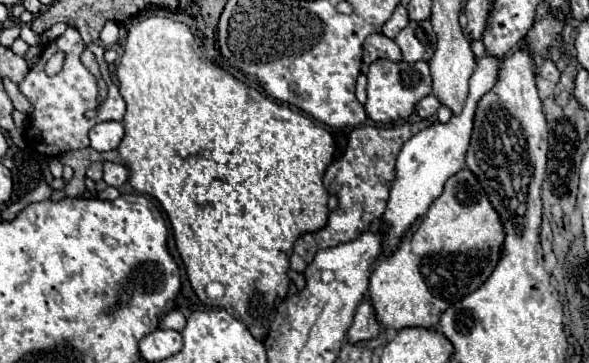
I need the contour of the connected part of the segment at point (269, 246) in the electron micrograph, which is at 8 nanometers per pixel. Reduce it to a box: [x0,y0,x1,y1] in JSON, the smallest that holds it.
[100,16,334,342]

